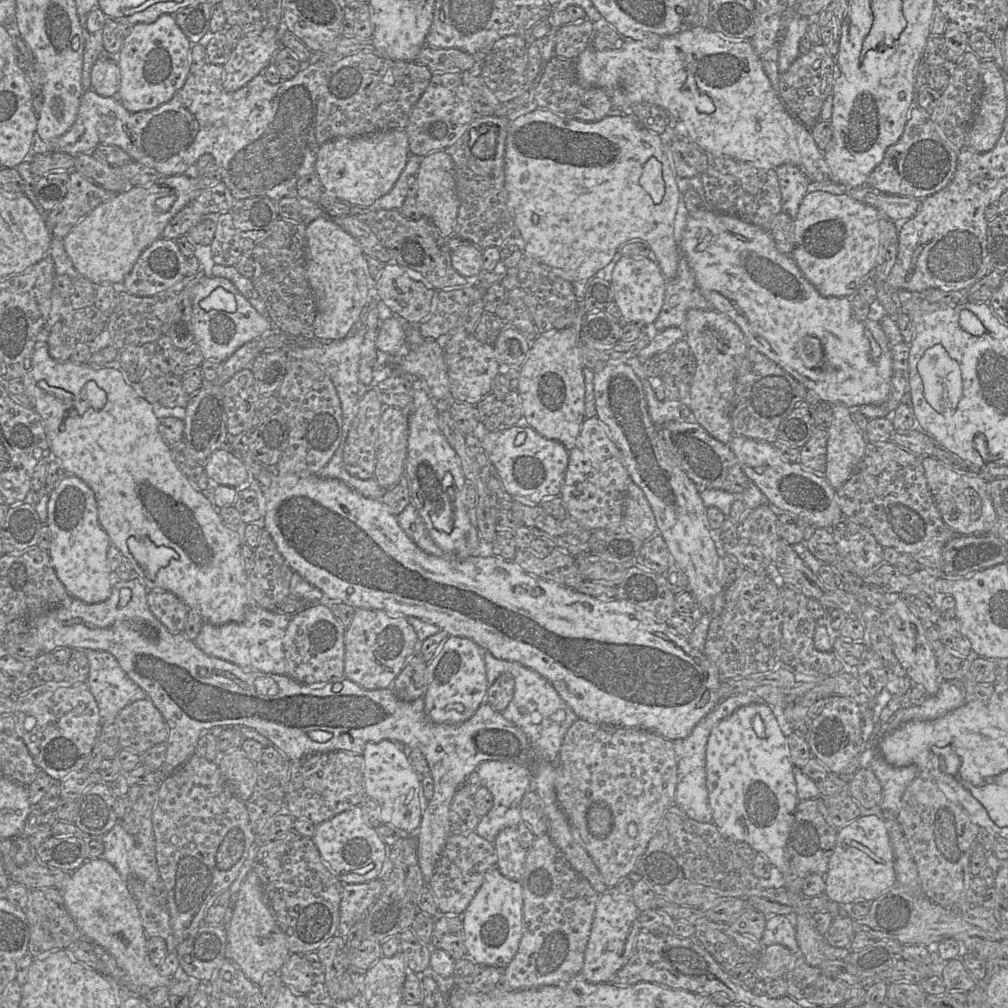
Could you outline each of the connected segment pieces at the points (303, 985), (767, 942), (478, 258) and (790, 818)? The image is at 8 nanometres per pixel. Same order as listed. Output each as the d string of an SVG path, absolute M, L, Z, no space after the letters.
M291 953L282 965L279 976L283 984L291 987L294 992L307 994L317 982L317 976L304 957L297 953Z
M779 914L766 917L765 930L760 940L763 948L780 944L788 948L796 957L801 956L795 936L795 926L788 917Z
M457 236L448 238L451 264L467 279L475 279L482 271L482 250Z
M759 702L742 706L712 729L705 755L706 786L713 824L733 842L744 841L763 854L784 877L785 888L800 893L802 878L795 875L787 858L787 843L799 803L797 786L787 737L782 732L771 709L773 705Z

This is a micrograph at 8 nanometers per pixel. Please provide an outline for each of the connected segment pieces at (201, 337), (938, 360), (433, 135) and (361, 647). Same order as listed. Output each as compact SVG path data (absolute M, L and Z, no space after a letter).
M213 276L202 278L197 285L197 294L193 300L192 325L194 341L204 359L221 363L243 344L274 327L270 319L259 314L229 280Z
M940 344L928 348L917 368L926 401L938 412L955 409L963 394L961 369L946 349Z
M434 72L429 85L416 102L405 132L412 155L425 157L454 144L477 117L462 80L462 72Z
M355 609L344 633L344 676L368 690L391 688L420 643L407 617L391 617L382 610Z

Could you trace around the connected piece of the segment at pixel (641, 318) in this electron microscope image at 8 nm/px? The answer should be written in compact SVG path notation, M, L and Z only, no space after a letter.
M622 256L612 270L611 287L614 303L619 308L624 323L651 326L657 319L665 299L668 280L658 264L649 258Z

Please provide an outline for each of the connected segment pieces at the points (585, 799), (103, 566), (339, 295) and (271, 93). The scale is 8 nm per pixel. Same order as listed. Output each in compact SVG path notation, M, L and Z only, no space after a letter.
M578 718L567 730L554 766L558 802L605 885L614 887L634 872L664 814L674 805L677 762L673 742L654 732L596 724Z
M67 474L49 494L47 525L50 530L48 551L55 573L69 595L87 604L107 600L113 586L107 560L110 539L98 519L97 500L92 489L80 478Z
M328 217L309 223L305 235L306 275L316 304L313 336L322 342L342 340L369 303L366 255L360 244Z
M320 58L316 61L310 61L303 64L301 70L293 78L282 80L278 84L270 84L262 74L258 74L245 86L235 92L228 92L222 86L223 65L216 65L207 62L201 70L191 73L188 76L183 87L172 97L171 100L152 110L141 112L131 112L122 105L118 97L104 97L90 88L89 90L83 92L76 120L66 133L52 139L42 140L35 131L32 138L30 156L33 157L33 155L37 154L64 152L76 157L82 153L92 153L92 151L100 145L116 145L126 151L132 160L154 168L162 176L174 176L184 174L187 169L196 164L200 156L209 153L214 157L214 164L221 169L221 182L228 187L236 201L259 196L267 196L277 202L284 197L289 197L290 192L296 187L299 179L315 172L317 153L319 150L319 144L315 138L315 122L319 87L324 82L324 76L327 75L327 70L338 60L338 58Z

